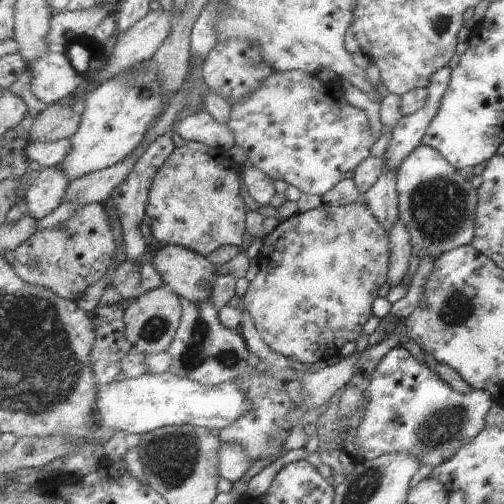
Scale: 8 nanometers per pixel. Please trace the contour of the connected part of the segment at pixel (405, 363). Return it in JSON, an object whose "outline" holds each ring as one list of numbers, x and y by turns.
{"outline":[[403,346,389,350,377,364,365,397,365,412,358,426,356,443,365,462,395,452,423,456,423,444,433,456,451,460,465,443,485,430,485,416,496,403,487,391,455,390,424,360,415,358]]}

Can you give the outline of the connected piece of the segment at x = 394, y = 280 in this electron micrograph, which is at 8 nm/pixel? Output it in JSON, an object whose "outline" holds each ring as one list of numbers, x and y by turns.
{"outline":[[403,218,397,220,397,224,393,226,390,232,391,247,391,268,388,275,388,283,390,286,402,284,409,270,409,262,413,258,413,245,411,244,411,232,405,226]]}

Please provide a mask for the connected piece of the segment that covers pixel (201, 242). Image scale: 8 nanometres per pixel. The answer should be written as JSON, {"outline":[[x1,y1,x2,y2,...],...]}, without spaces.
{"outline":[[179,141,151,184,146,216,154,238,162,245,183,246,206,257,227,245,244,248,249,237,247,208,239,195,242,168,226,148]]}

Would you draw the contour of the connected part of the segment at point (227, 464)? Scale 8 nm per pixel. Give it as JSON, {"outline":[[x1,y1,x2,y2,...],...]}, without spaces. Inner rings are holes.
{"outline":[[222,442,219,450,217,450,217,458,219,458,219,470,222,478,231,483,245,478,247,472,257,462,249,454,247,448,243,448,241,444,233,444,233,442]]}

